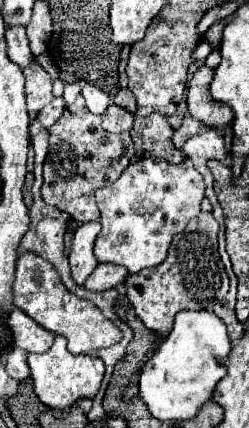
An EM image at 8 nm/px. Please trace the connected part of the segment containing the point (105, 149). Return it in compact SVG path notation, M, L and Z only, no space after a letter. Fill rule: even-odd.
M79 95L61 119L49 127L49 153L45 159L41 197L47 205L69 213L75 221L87 223L99 219L95 189L111 185L131 163L135 151L129 133L109 133L101 127L101 117L93 115Z

